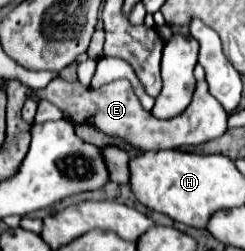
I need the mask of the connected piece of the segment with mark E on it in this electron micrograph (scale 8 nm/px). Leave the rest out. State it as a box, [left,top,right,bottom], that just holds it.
[34,77,228,151]

